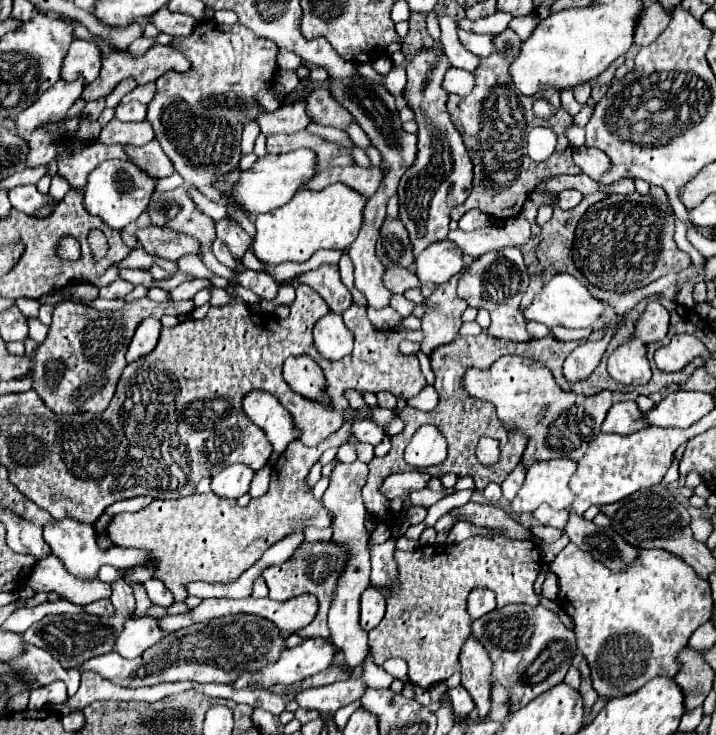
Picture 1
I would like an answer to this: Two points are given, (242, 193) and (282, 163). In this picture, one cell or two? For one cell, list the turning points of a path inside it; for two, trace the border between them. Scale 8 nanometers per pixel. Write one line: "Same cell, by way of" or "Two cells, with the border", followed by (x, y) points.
Same cell, by way of (264, 179)

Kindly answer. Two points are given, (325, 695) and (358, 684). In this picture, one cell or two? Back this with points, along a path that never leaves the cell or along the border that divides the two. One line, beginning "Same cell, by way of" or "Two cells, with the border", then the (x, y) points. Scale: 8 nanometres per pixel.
Same cell, by way of (352, 684)

